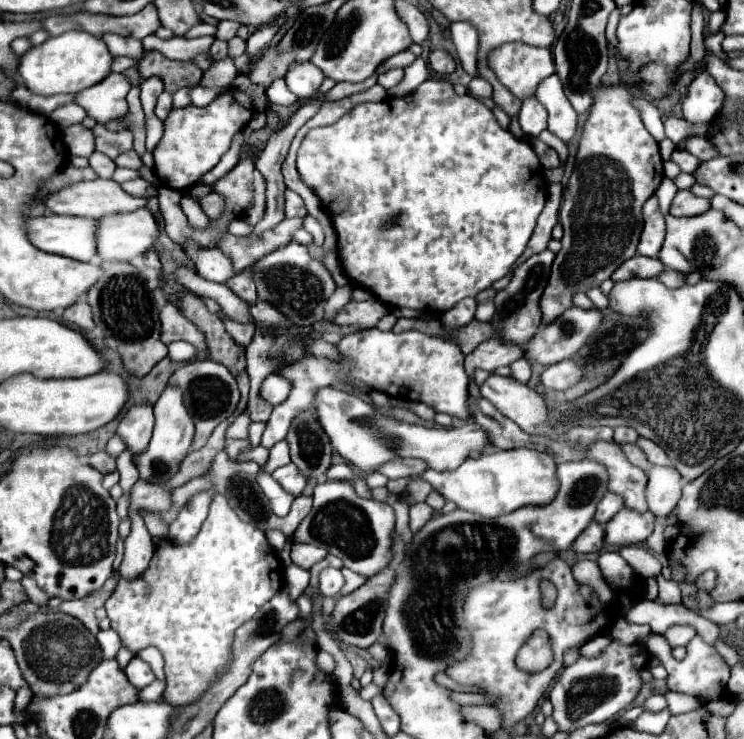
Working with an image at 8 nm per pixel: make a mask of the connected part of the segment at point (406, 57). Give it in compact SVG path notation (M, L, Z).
M406 49L406 51L400 51L400 53L396 53L394 57L386 59L386 61L378 67L378 73L388 71L388 69L394 69L394 67L408 67L408 65L410 65L410 63L414 63L414 61L416 61L416 55L414 55L414 53L410 53L410 51Z

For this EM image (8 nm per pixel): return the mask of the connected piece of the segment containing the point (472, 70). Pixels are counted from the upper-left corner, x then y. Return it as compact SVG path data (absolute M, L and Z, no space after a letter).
M466 21L452 23L450 31L452 31L452 41L456 45L464 71L474 77L476 75L476 53L478 53L478 31Z

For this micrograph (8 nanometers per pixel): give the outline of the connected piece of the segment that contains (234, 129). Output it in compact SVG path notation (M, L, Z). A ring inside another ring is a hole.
M236 89L222 93L208 107L188 105L188 107L172 109L164 119L164 135L156 145L156 149L152 151L154 173L160 185L176 191L186 191L188 187L198 183L198 179L204 173L208 173L228 151L232 137L246 127L252 113L254 113L252 101L248 99L248 95Z

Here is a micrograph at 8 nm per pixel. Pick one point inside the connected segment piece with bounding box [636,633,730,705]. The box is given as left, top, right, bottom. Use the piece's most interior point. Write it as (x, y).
(703, 674)

